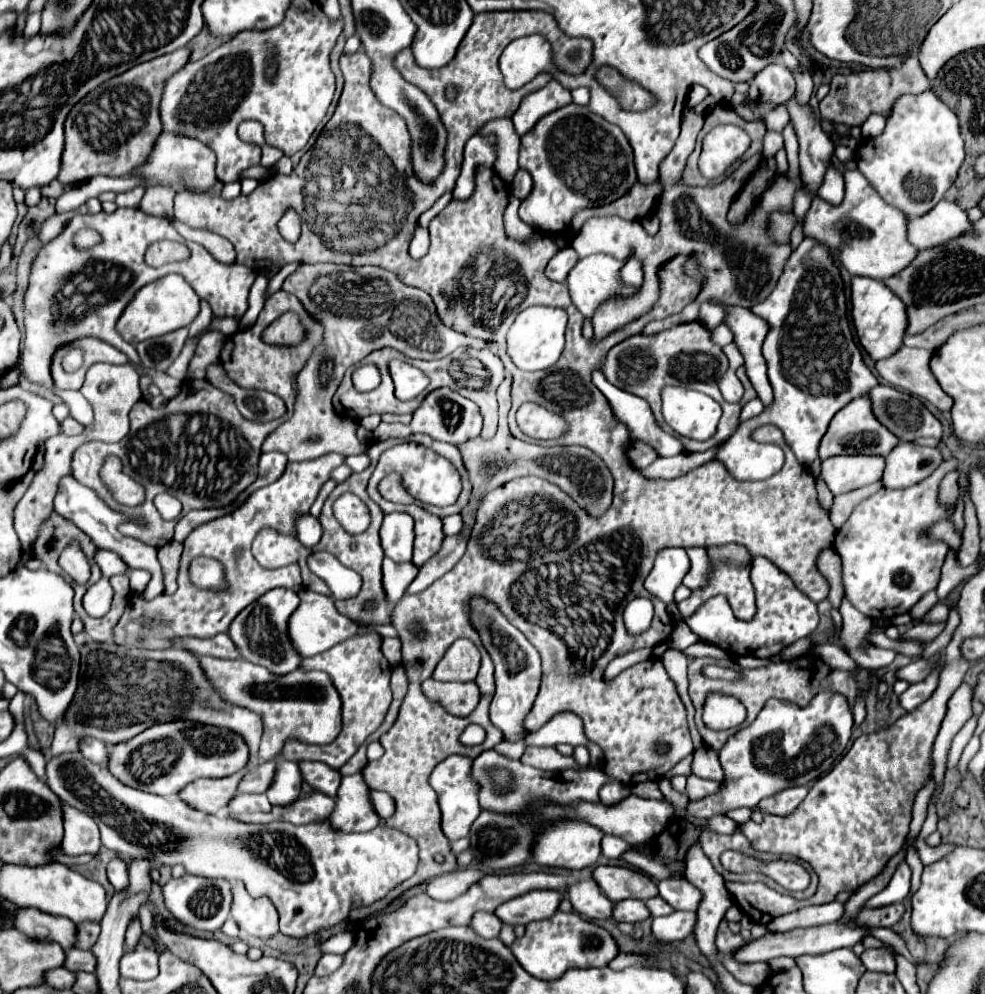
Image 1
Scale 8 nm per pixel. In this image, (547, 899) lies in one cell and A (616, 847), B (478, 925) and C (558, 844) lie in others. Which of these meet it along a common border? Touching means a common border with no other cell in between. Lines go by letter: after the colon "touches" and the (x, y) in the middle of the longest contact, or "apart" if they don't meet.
A: apart
B: touches (498, 918)
C: apart

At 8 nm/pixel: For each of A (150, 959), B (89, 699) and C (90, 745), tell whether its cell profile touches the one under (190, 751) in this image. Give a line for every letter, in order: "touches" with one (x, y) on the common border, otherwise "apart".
A: apart
B: touches (194, 721)
C: touches (107, 755)

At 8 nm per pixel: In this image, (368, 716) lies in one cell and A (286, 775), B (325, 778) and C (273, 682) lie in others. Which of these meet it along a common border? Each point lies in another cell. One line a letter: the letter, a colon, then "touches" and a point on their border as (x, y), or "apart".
A: touches (288, 759)
B: touches (320, 761)
C: touches (341, 711)

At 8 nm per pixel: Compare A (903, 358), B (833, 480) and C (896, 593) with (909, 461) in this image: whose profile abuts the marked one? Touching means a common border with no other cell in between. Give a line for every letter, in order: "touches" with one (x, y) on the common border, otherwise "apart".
A: apart
B: touches (884, 468)
C: touches (915, 483)

